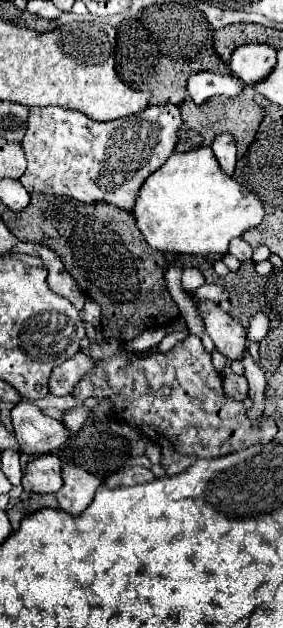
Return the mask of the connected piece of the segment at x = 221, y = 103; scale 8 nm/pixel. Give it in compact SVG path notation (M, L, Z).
M250 86L244 88L244 92L240 92L238 96L234 98L228 98L228 96L216 96L216 98L210 98L206 100L204 104L200 106L194 106L192 100L184 100L184 104L180 106L180 112L182 112L182 128L180 128L180 142L176 148L186 148L186 150L192 150L192 148L202 148L202 146L210 146L212 140L218 136L218 134L232 134L236 138L236 146L238 146L238 156L242 158L248 150L248 146L252 144L254 140L254 134L262 122L262 108L254 102L254 90Z

